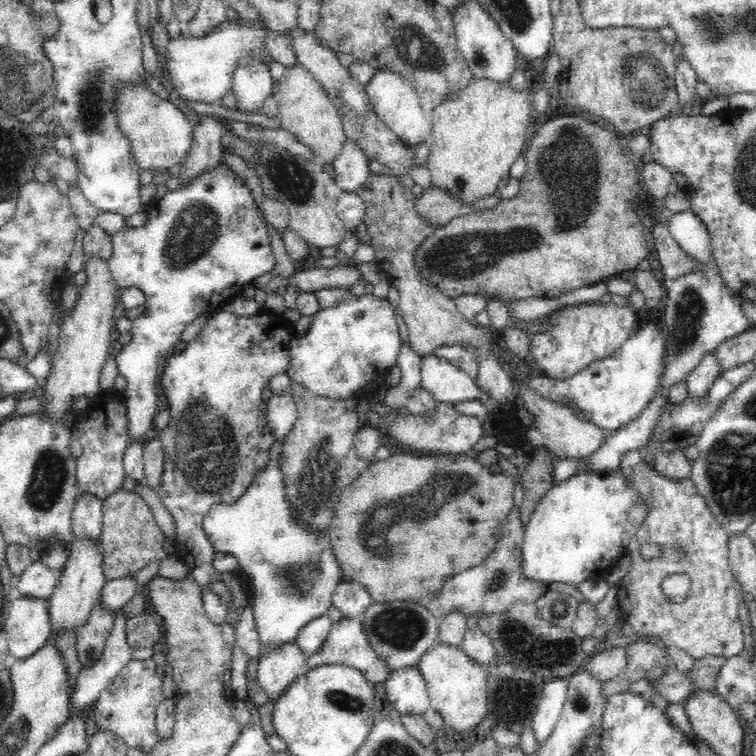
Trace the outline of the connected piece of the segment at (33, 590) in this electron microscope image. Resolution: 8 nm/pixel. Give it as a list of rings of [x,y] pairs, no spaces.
[[[41,559],[28,564],[20,575],[17,588],[22,595],[32,598],[46,598],[53,593],[57,585],[58,573],[50,570]]]

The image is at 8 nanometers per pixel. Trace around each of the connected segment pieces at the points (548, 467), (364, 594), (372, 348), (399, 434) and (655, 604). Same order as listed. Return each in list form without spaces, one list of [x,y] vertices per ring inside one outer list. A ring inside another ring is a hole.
[[[543,446],[534,448],[531,454],[531,460],[525,466],[524,472],[520,474],[523,484],[523,501],[519,511],[521,525],[524,526],[528,524],[540,499],[555,485],[552,480],[552,469],[557,456]]]
[[[342,581],[332,595],[332,606],[340,610],[342,617],[362,617],[363,612],[373,603],[371,594],[356,581]]]
[[[347,294],[346,300],[337,306],[320,310],[312,317],[312,324],[302,336],[290,341],[290,366],[286,373],[280,373],[270,378],[268,386],[273,394],[284,394],[291,389],[291,384],[302,384],[314,395],[324,395],[333,399],[353,398],[357,402],[366,398],[367,385],[371,381],[378,384],[386,383],[385,377],[392,366],[397,365],[402,338],[398,331],[396,315],[394,315],[394,301],[378,300],[373,295],[363,294],[360,297]]]
[[[445,402],[436,405],[432,416],[412,416],[412,413],[410,416],[392,416],[390,422],[386,422],[386,432],[404,446],[430,452],[471,452],[474,444],[484,436],[482,422],[458,412]]]
[[[640,450],[626,454],[620,462],[621,478],[641,500],[645,501],[645,519],[628,541],[625,553],[631,556],[631,566],[626,575],[618,583],[618,610],[624,625],[629,625],[633,635],[647,635],[658,637],[666,646],[677,646],[695,659],[706,657],[734,657],[743,654],[744,632],[742,623],[738,619],[740,597],[738,597],[735,574],[732,573],[728,562],[728,533],[715,518],[706,499],[696,489],[691,477],[685,479],[668,478],[661,475],[647,462],[646,454]],[[646,542],[660,544],[661,555],[645,560],[639,553],[639,548]],[[670,574],[687,574],[691,585],[686,598],[682,602],[668,601],[666,593],[662,591],[662,580]]]

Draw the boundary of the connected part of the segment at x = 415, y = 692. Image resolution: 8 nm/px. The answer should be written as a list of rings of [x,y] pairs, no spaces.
[[[418,665],[392,671],[383,685],[387,699],[401,716],[423,716],[431,707],[426,681]]]

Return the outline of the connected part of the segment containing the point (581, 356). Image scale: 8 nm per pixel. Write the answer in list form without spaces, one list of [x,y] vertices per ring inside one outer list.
[[[630,301],[624,306],[612,302],[601,305],[585,303],[566,306],[555,313],[556,326],[530,338],[532,362],[552,378],[569,378],[591,362],[608,358],[636,329],[637,314]]]

